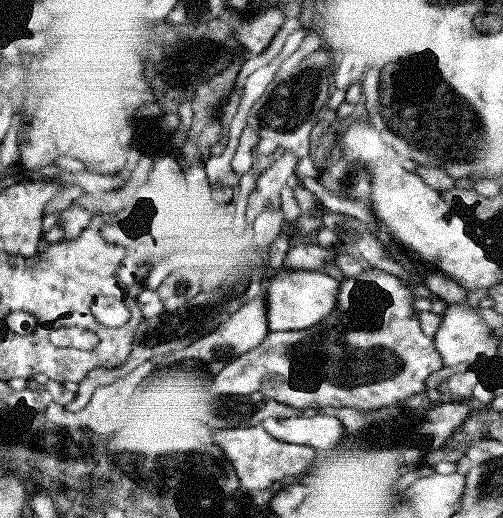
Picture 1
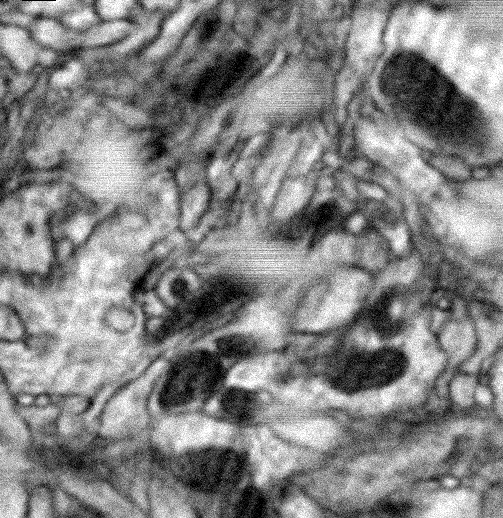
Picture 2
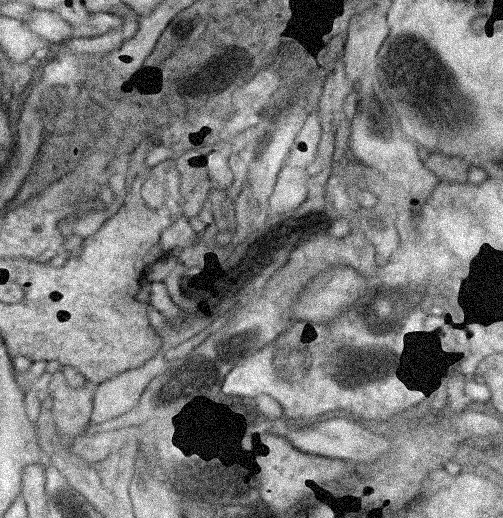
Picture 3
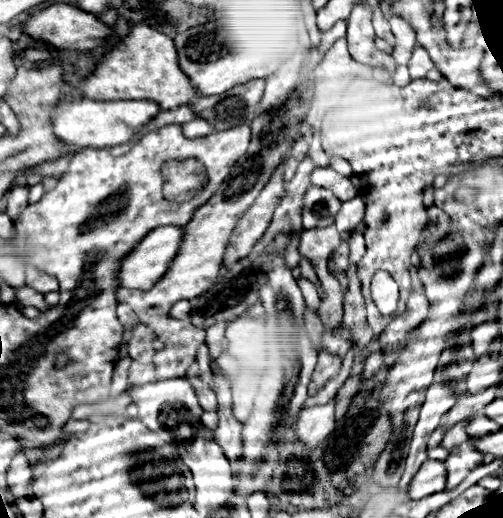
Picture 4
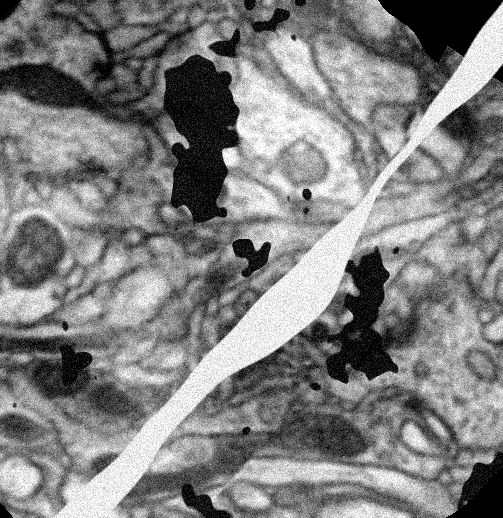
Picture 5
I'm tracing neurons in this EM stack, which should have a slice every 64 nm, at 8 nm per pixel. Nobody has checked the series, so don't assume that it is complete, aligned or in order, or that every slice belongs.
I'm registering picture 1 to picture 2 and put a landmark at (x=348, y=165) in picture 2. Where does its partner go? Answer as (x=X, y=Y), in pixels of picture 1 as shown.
(x=320, y=176)

